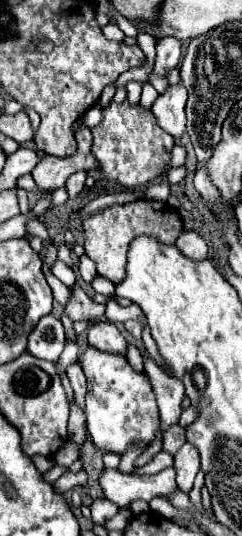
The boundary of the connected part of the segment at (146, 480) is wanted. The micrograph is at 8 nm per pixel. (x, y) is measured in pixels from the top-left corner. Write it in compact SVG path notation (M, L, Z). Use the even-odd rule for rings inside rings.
M105 468L99 476L99 484L107 500L117 504L119 508L129 506L133 500L149 502L155 496L169 496L175 488L175 468L165 468L153 476L125 474L119 470Z

